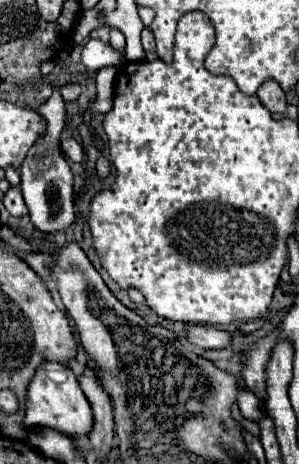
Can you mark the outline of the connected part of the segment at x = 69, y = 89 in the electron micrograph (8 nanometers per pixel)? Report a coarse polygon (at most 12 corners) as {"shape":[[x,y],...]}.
{"shape":[[68,83],[60,88],[66,103],[79,97],[81,88],[76,83]]}

